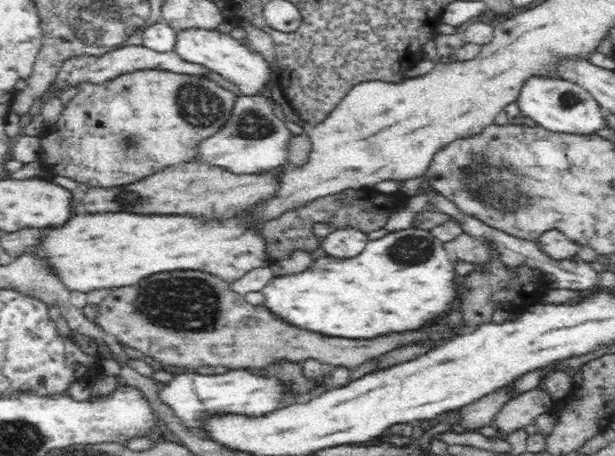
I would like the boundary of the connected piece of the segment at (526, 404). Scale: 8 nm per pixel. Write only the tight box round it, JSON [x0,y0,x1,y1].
[493,388,554,435]

